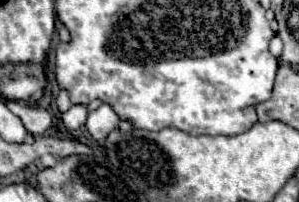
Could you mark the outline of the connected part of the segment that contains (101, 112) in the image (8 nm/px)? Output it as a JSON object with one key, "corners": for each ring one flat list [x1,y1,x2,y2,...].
{"corners":[[103,103,101,107,97,107,95,111,89,113,85,127,87,127,87,131,91,133,93,139,103,141,103,139,107,137,107,133,113,131,113,129,119,125,119,121,121,121,121,119,119,119,119,115,113,111,113,107,109,107,109,105]]}

